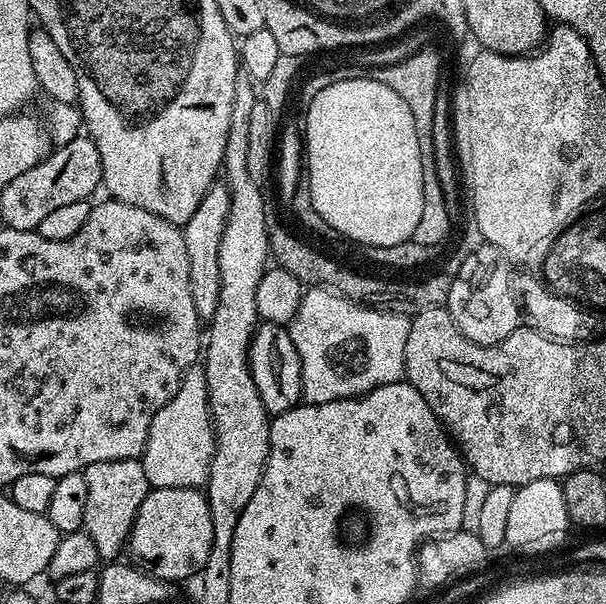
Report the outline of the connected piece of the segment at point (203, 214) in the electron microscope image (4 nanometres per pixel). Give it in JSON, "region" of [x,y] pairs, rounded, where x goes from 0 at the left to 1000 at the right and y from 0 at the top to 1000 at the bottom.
{"region":[[[356,301],[340,318],[338,328],[332,331],[330,341],[318,351],[318,359],[312,361],[300,376],[300,387],[305,394],[305,414],[310,416],[312,429],[312,474],[318,488],[320,512],[325,513],[330,531],[345,533],[356,518],[358,493],[363,492],[363,404],[370,391],[371,374],[376,368],[376,351],[381,346],[381,321],[373,303]]]}

